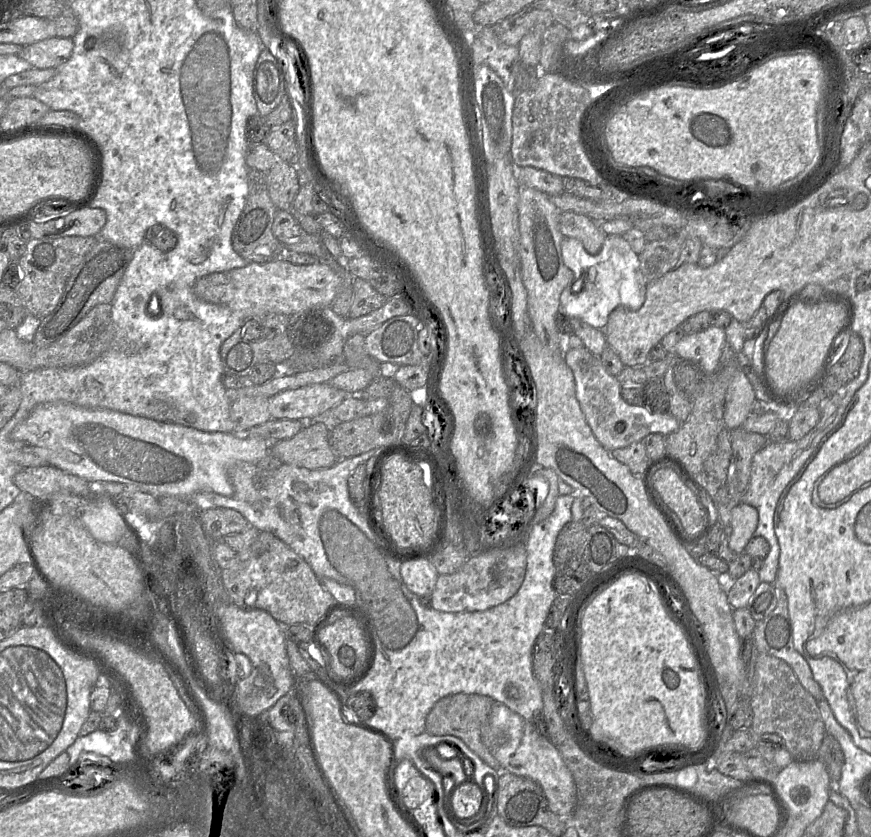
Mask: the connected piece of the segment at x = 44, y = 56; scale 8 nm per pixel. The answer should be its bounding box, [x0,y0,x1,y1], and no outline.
[18,37,74,68]

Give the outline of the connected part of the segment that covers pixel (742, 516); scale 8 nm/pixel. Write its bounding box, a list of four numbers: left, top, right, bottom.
[729,503,758,553]

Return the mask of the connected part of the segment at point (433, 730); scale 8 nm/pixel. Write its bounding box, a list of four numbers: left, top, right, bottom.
[426,693,509,778]

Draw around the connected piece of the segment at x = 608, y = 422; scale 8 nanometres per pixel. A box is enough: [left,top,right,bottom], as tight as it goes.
[564,347,680,451]

